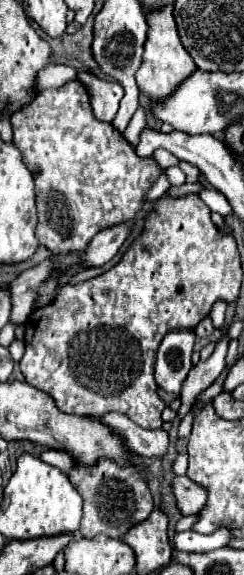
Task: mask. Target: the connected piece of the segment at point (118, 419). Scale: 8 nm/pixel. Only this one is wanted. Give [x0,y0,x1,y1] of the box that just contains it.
[102,413,170,457]

